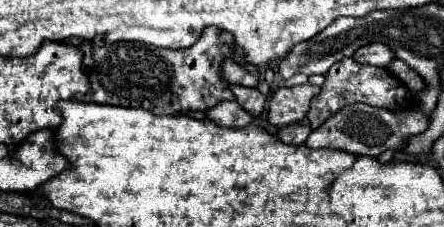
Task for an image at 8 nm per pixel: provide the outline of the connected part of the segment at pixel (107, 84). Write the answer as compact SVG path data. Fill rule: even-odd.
M213 26L201 32L201 38L187 50L145 46L141 42L117 42L107 44L105 40L93 40L95 70L91 72L91 90L75 96L79 102L113 104L147 108L153 114L177 114L179 110L207 110L221 100L235 100L229 84L221 80L221 60L233 52L233 38Z

